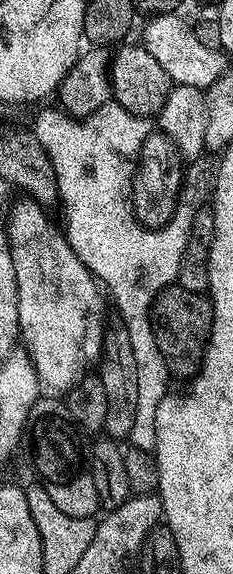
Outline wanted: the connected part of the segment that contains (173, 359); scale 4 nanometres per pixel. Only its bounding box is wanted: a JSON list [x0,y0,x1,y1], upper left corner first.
[156,286,212,379]

